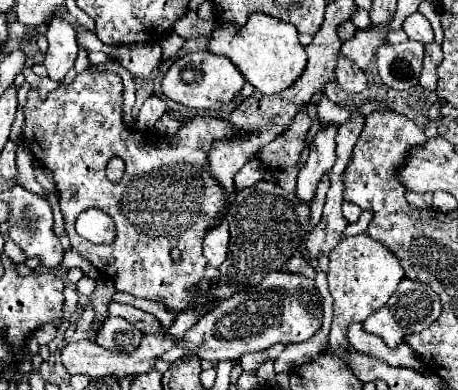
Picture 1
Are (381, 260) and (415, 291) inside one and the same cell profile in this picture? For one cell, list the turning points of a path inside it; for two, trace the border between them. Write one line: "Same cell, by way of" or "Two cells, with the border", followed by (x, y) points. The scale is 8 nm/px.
Two cells, with the border (393, 298), (393, 293), (396, 291), (398, 284), (405, 277)

